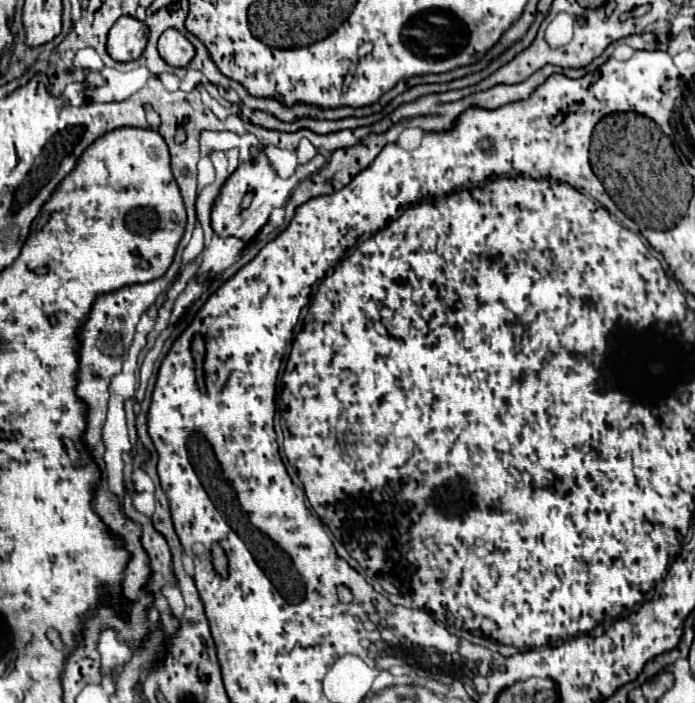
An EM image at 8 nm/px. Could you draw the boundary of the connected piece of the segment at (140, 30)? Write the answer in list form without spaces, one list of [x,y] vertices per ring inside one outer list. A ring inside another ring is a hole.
[[[121,17],[109,29],[107,53],[111,59],[127,63],[139,59],[143,47],[147,45],[147,25],[131,17]]]

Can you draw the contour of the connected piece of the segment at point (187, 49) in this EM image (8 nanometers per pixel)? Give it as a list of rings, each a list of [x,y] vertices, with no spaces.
[[[167,29],[161,37],[159,37],[159,43],[157,43],[157,49],[159,49],[159,55],[165,63],[173,65],[173,67],[185,67],[193,55],[195,55],[195,49],[193,45],[187,41],[187,37],[183,37],[179,31],[175,29]]]

